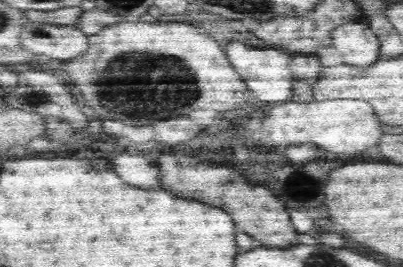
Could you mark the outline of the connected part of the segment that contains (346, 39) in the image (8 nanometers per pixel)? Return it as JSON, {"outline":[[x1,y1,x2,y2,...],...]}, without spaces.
{"outline":[[344,25,334,33,334,47,344,57,344,63,366,69,380,60,380,38,364,25]]}

